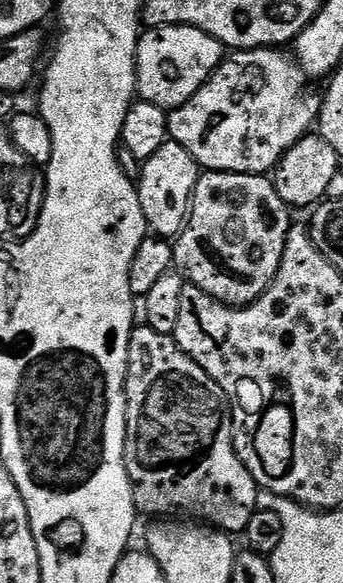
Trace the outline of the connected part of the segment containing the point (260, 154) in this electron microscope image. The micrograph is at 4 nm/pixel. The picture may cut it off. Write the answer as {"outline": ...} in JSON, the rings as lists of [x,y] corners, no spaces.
{"outline":[[[279,48],[241,50],[232,53],[193,97],[167,115],[170,141],[181,144],[189,156],[204,171],[220,174],[270,175],[285,155],[306,135],[312,133],[319,121],[323,99],[307,85],[309,79],[290,53]]]}

